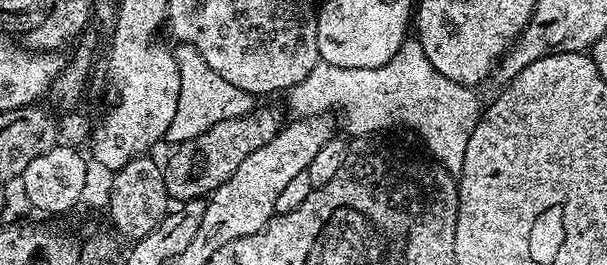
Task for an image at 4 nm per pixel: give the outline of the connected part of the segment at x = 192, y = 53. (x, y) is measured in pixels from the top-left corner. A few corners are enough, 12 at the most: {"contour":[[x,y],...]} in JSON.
{"contour":[[177,43],[178,110],[169,145],[253,111],[254,97]]}

